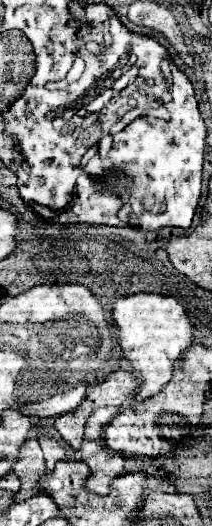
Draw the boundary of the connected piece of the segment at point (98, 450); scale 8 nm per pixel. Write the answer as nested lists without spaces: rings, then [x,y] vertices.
[[[85,439],[81,455],[91,471],[85,483],[86,489],[95,494],[108,494],[113,479],[119,477],[121,469],[124,469],[125,458],[109,451],[103,439]]]

